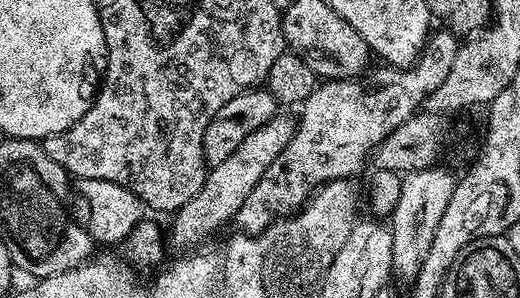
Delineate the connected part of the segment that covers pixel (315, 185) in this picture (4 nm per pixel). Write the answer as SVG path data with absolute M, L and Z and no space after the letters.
M443 32L429 36L411 69L373 68L359 79L325 80L317 84L299 110L296 134L286 143L282 155L266 167L266 175L258 179L254 191L250 191L246 203L242 203L236 213L235 224L240 224L243 232L261 233L279 218L297 212L310 194L328 181L355 178L355 173L367 161L369 164L370 154L378 143L382 143L390 131L402 127L406 119L415 117L424 100L442 87L458 48L457 34Z

